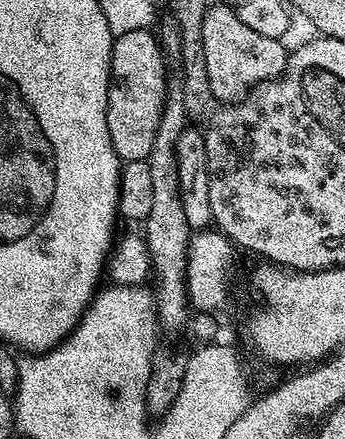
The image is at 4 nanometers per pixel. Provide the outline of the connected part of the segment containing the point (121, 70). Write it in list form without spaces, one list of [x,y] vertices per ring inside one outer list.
[[[127,31],[127,35],[114,40],[109,68],[107,131],[111,131],[111,143],[122,162],[146,160],[151,143],[155,143],[155,131],[159,131],[159,119],[169,90],[170,74],[165,73],[165,64],[165,50],[156,32]]]

